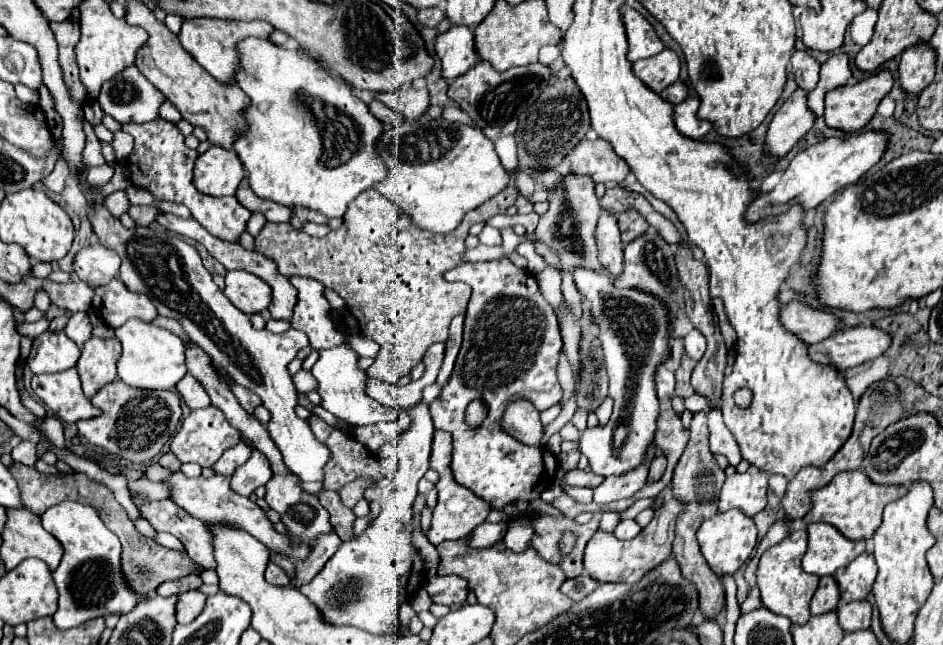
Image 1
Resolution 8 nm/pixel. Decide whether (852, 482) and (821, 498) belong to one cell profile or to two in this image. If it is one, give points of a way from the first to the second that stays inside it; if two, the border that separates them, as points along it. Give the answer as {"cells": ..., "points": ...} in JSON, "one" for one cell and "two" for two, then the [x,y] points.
{"cells":"one","points":[[847,494],[832,499],[822,496]]}

